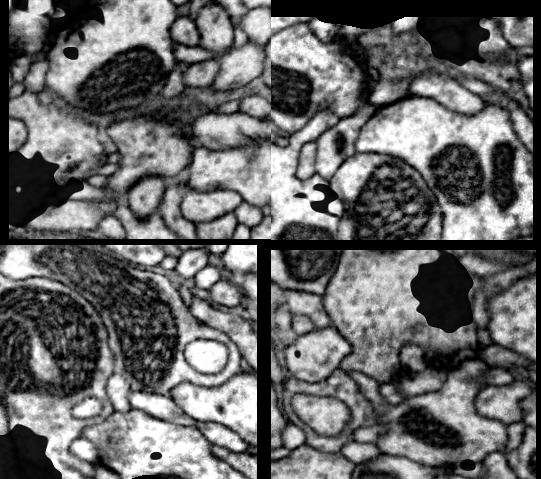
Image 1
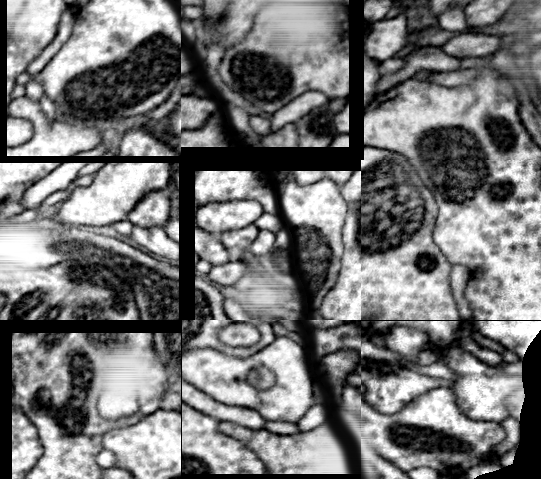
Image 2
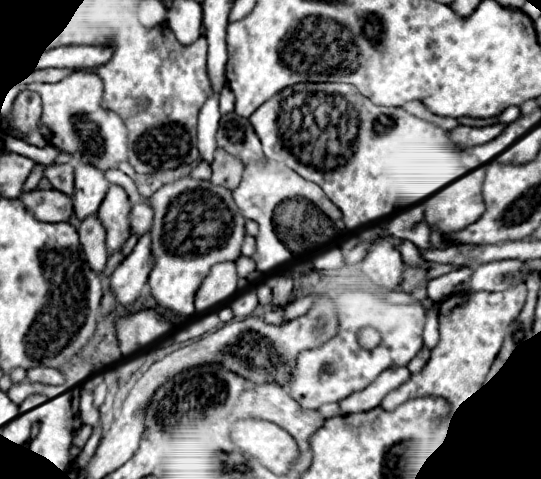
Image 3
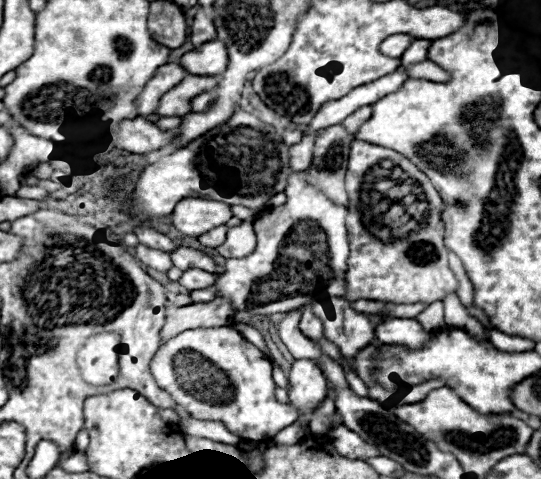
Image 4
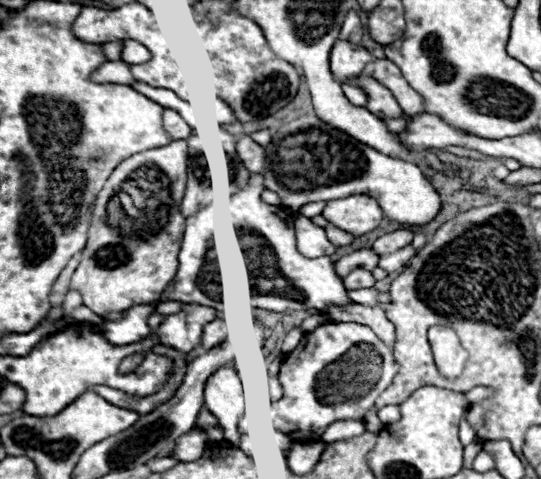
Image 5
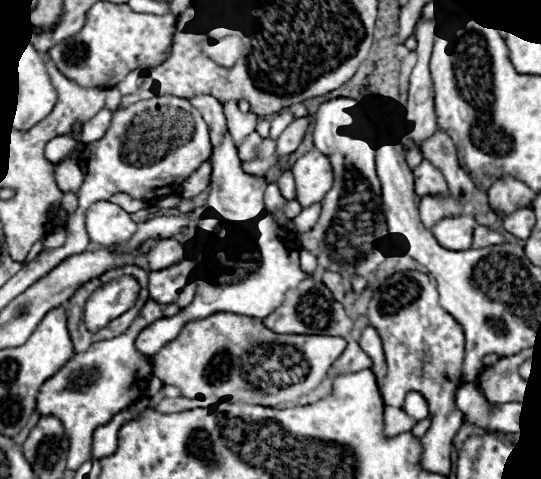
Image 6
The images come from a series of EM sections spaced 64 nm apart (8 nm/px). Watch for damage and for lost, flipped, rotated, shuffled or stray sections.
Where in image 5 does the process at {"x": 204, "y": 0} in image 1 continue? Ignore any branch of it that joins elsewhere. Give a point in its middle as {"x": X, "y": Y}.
{"x": 351, "y": 31}

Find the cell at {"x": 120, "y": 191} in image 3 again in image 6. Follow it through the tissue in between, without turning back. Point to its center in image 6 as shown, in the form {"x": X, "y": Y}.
{"x": 428, "y": 180}

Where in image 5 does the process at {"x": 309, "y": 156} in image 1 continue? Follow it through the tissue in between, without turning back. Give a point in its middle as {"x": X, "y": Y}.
{"x": 251, "y": 155}

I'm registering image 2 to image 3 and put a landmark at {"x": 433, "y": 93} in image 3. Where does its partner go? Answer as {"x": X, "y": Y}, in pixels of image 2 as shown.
{"x": 478, "y": 278}

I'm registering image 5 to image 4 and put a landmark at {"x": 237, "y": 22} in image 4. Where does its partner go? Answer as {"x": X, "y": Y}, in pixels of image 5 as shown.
{"x": 317, "y": 18}

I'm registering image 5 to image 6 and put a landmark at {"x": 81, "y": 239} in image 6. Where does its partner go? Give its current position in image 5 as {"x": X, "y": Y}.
{"x": 205, "y": 422}

